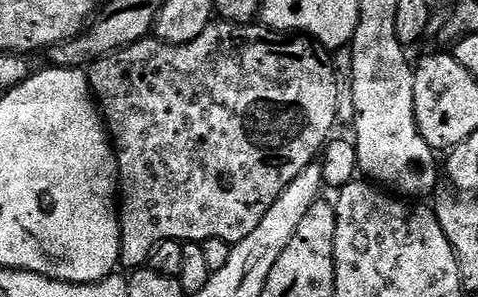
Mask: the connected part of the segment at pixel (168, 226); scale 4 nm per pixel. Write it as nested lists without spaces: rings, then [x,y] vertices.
[[[214,20],[195,39],[186,45],[167,45],[164,41],[146,39],[136,41],[125,49],[110,53],[99,61],[92,62],[88,70],[90,90],[100,108],[101,116],[109,140],[113,142],[113,151],[117,154],[117,176],[119,178],[119,216],[121,219],[121,260],[126,270],[133,271],[148,262],[149,254],[161,241],[179,241],[182,243],[200,243],[207,239],[223,239],[236,243],[247,239],[263,215],[271,207],[300,173],[314,164],[315,158],[324,150],[330,140],[333,125],[337,119],[338,70],[331,60],[330,50],[308,35],[298,35],[292,31],[270,29],[264,23],[235,25],[231,21]]]

